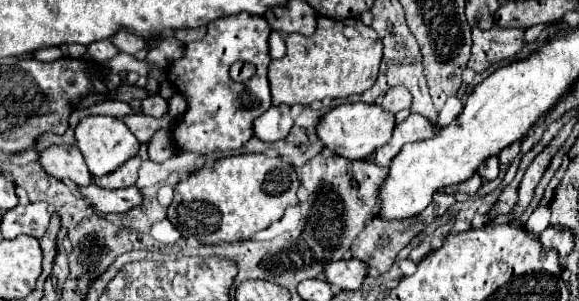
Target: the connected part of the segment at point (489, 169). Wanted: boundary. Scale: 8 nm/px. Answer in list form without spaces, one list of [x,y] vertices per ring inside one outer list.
[[[493,157],[493,159],[487,159],[479,169],[477,169],[477,173],[483,177],[483,179],[495,179],[497,175],[499,175],[499,159],[497,157]]]

